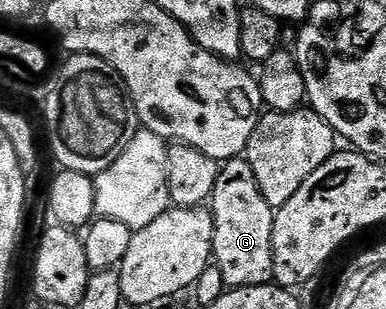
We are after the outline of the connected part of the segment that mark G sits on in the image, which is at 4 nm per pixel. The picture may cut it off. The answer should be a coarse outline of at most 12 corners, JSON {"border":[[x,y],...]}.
{"border":[[245,156],[208,208],[223,286],[269,285],[276,210]]}

